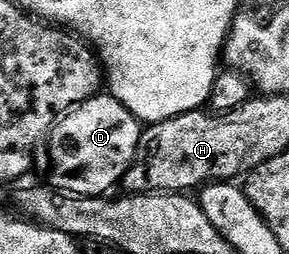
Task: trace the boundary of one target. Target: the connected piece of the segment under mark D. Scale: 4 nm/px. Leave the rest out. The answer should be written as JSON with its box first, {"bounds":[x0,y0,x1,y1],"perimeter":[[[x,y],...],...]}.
{"bounds":[49,92,141,198],"perimeter":[[[103,92],[63,115],[49,135],[51,146],[50,185],[69,194],[97,198],[122,183],[125,172],[135,161],[141,123],[127,109]]]}

